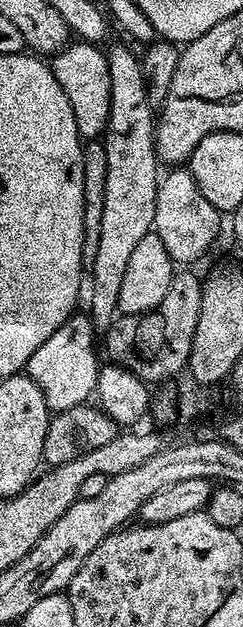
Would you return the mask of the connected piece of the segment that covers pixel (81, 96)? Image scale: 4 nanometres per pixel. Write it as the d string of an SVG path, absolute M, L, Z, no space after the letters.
M76 40L64 45L61 52L50 58L49 64L57 83L61 83L61 91L65 91L69 99L69 107L73 107L73 119L77 119L80 137L102 138L109 123L109 63L106 52L98 44Z

